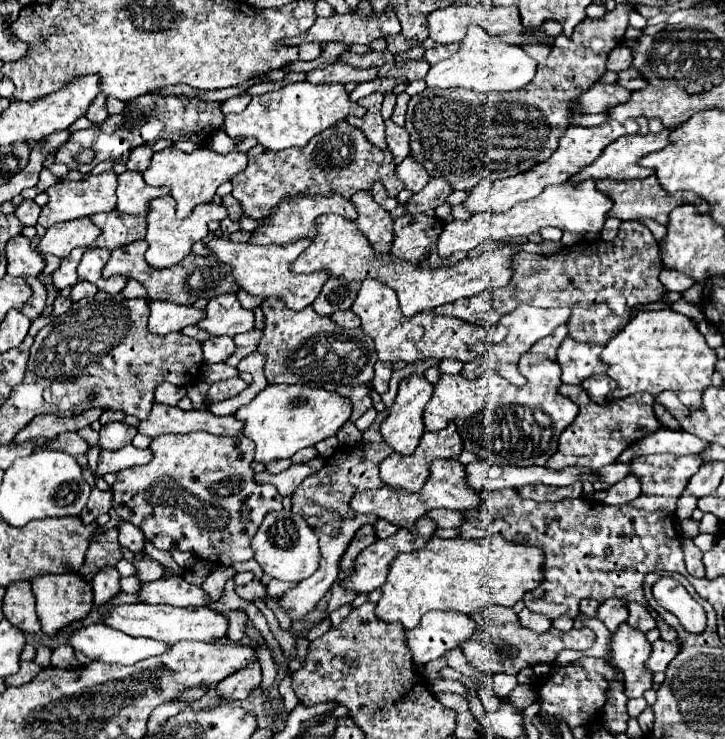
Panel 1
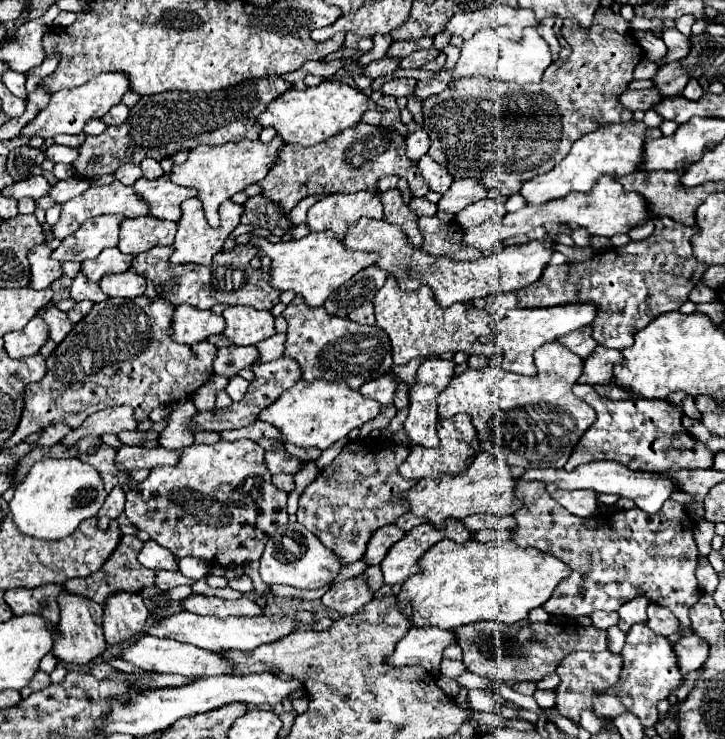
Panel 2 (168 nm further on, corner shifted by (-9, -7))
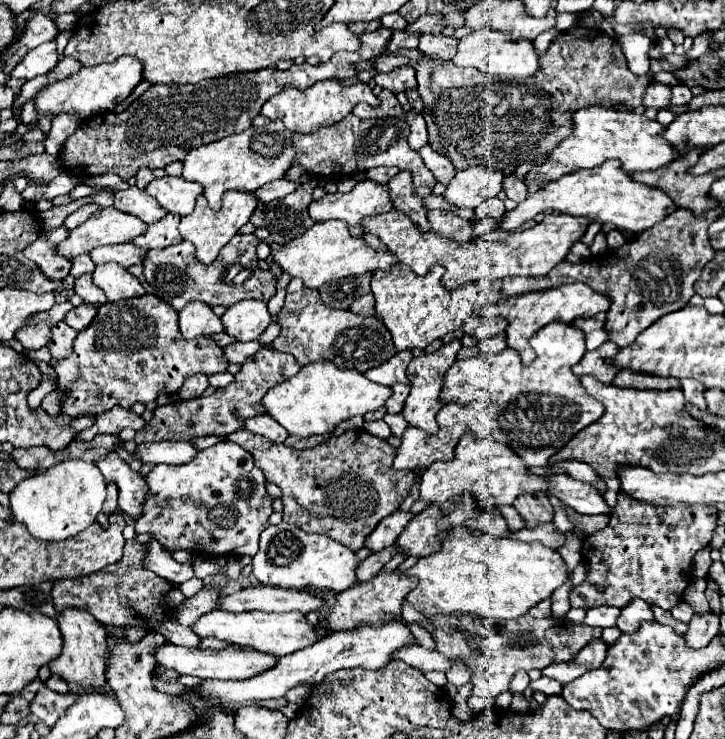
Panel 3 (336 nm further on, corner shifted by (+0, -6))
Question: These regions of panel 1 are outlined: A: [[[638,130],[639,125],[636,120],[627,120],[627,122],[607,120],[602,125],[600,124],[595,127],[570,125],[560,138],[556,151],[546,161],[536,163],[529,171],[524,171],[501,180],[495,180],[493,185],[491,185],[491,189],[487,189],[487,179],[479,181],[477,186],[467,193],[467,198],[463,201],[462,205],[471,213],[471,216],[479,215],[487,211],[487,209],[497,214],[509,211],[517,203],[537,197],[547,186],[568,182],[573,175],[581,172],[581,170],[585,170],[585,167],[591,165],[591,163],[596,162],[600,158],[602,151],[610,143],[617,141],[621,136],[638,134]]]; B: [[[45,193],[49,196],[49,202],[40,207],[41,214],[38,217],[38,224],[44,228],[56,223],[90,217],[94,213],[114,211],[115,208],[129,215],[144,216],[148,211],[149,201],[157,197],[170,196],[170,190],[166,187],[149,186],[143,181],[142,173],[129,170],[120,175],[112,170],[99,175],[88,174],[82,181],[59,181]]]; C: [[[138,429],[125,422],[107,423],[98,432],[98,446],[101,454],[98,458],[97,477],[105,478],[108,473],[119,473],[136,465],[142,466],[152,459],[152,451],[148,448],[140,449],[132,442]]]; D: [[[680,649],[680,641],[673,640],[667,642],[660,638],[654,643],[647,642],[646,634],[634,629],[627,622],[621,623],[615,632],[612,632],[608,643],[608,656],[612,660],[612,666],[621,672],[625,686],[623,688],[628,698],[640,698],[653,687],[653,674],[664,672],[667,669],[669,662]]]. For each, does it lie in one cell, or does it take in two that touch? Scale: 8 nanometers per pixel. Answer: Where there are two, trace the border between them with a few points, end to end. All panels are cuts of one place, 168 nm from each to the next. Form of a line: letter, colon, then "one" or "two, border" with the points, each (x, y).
A: one
B: two, border (117, 175), (115, 185), (116, 207)
C: two, border (131, 444), (129, 443), (121, 448), (101, 450)
D: two, border (650, 643), (645, 667), (652, 674)

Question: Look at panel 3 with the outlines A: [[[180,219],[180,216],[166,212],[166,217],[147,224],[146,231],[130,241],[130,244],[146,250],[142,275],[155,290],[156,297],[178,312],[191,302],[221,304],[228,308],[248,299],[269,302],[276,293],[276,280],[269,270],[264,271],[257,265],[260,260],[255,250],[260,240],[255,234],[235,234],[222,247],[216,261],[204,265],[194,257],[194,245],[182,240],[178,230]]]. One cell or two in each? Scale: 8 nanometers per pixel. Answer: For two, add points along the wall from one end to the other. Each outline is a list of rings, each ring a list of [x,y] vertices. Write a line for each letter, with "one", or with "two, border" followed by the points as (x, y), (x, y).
A: two, border (181, 239), (178, 243), (146, 250)

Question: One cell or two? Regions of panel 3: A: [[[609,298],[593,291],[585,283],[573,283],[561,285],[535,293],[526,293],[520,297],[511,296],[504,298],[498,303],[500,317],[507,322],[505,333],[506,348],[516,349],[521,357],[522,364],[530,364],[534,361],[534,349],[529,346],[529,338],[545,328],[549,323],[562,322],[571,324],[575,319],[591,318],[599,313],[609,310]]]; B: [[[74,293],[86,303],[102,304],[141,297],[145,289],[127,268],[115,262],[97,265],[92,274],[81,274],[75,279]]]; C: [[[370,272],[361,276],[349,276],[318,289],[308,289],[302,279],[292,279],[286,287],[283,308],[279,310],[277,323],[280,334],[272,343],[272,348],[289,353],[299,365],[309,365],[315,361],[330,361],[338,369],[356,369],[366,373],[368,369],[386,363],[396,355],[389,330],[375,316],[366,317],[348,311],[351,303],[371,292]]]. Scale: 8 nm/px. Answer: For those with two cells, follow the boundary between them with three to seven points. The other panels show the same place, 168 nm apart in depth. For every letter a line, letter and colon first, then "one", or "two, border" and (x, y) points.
A: one
B: two, border (92, 274), (92, 282), (108, 299)
C: two, border (318, 290), (319, 299), (322, 302), (333, 308), (347, 310)

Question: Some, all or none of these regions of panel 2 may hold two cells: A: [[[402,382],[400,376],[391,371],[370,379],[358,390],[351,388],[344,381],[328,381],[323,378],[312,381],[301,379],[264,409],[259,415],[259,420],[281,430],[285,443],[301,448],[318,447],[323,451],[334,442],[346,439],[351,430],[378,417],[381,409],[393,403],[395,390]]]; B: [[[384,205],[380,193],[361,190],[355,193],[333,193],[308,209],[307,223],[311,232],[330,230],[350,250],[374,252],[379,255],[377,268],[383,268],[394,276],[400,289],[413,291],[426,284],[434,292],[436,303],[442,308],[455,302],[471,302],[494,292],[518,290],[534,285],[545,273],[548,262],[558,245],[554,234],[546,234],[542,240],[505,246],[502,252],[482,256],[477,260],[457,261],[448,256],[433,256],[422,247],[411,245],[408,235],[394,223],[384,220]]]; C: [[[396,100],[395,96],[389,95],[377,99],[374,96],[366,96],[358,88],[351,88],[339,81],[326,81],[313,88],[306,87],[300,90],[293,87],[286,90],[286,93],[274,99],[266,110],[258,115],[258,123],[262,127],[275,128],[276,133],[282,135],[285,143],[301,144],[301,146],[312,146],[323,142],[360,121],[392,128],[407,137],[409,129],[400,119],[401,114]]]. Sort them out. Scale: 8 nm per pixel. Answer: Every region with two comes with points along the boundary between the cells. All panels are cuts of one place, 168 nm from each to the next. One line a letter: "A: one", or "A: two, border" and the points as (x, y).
A: two, border (360, 389), (363, 395), (373, 398), (381, 408)
B: two, border (383, 219), (364, 215), (347, 230), (343, 240)
C: two, border (376, 98), (376, 108), (367, 110), (361, 116), (361, 120)

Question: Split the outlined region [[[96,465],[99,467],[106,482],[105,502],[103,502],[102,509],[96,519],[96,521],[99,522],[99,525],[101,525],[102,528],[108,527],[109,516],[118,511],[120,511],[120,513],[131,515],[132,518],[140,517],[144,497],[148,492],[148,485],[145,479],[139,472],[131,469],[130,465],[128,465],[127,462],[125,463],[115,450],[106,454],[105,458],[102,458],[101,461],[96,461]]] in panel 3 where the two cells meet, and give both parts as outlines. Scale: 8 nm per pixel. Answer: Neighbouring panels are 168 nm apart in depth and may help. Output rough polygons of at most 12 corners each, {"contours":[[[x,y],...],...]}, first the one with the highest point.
{"contours":[[[115,450],[96,461],[118,488],[120,513],[140,517],[148,485]],[[106,484],[106,498],[96,521],[109,526],[109,516],[118,512],[118,488]]]}

